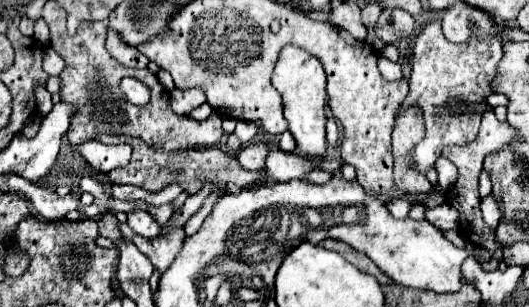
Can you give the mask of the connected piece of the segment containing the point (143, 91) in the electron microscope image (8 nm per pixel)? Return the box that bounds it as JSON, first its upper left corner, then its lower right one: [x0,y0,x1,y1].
[120,78,150,105]

